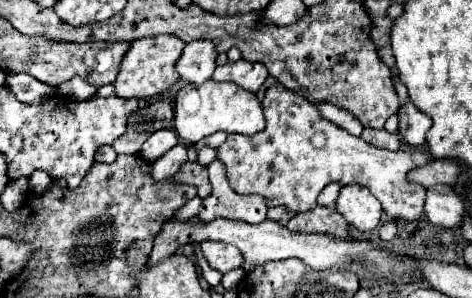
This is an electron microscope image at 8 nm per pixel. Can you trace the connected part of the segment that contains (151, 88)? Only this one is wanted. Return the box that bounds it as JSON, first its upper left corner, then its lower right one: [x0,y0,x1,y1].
[114,36,184,98]

